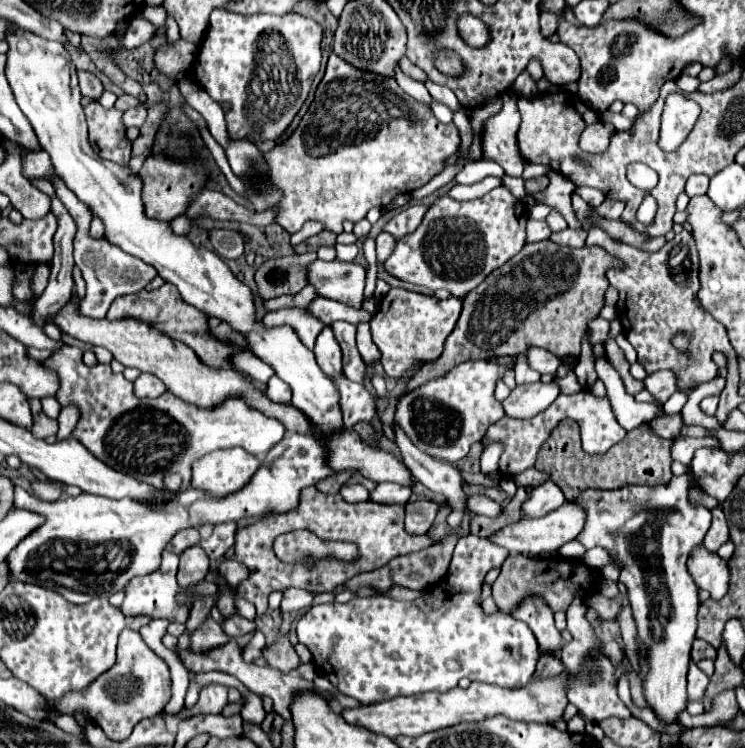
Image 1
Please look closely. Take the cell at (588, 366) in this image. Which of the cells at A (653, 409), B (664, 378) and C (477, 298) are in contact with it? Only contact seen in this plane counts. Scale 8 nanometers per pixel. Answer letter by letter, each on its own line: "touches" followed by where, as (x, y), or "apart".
A: touches (595, 369)
B: apart
C: touches (580, 344)

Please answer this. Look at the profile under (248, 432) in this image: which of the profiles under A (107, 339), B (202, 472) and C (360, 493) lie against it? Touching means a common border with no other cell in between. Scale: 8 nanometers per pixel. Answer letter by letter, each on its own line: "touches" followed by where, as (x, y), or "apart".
A: touches (226, 400)
B: touches (216, 450)
C: apart

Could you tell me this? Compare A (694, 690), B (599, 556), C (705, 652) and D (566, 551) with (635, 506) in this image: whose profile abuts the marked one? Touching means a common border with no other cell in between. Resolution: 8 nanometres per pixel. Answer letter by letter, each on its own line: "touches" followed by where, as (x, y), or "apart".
A: touches (686, 682)
B: touches (604, 549)
C: touches (690, 651)
D: touches (581, 543)

